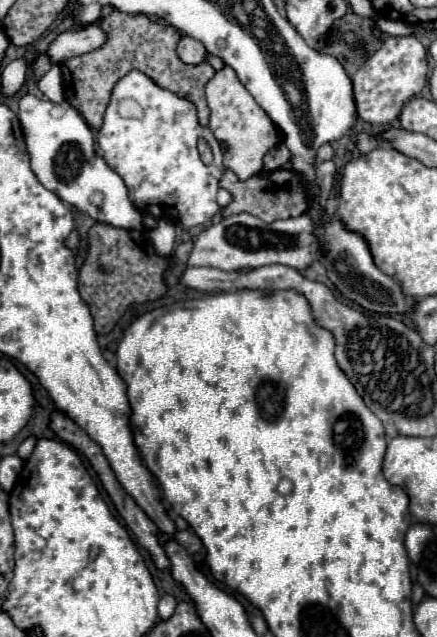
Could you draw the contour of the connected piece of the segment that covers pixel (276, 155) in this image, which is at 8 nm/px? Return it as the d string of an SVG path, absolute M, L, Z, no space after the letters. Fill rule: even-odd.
M277 145L263 157L263 171L277 171L287 161L289 161L289 149L285 145Z

